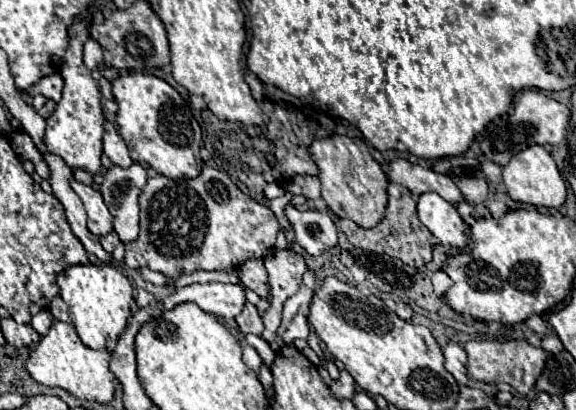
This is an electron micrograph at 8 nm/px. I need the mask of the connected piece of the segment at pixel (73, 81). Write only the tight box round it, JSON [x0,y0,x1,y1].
[44,21,104,175]

